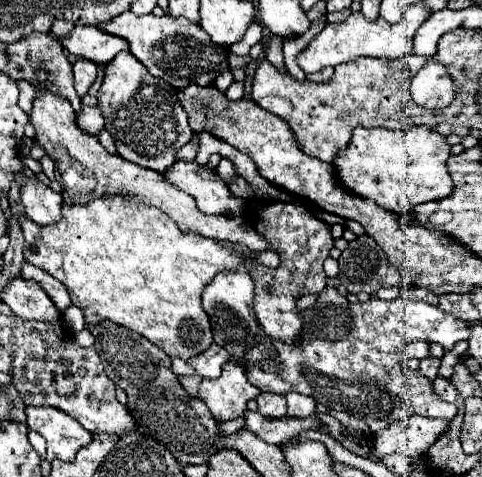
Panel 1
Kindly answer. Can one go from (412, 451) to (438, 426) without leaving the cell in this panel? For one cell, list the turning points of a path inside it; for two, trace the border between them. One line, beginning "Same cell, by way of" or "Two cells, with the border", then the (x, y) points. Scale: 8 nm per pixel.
Same cell, by way of (424, 437)

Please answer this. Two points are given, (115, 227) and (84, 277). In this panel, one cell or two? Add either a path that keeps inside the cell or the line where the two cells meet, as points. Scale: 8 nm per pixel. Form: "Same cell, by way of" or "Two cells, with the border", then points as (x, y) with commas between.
Same cell, by way of (114, 265)

